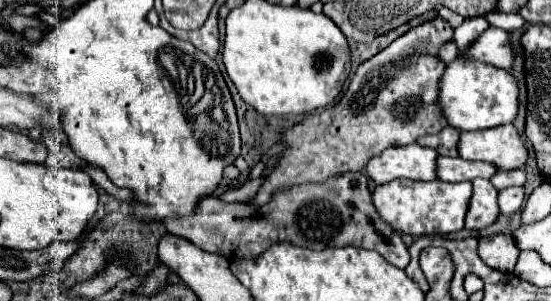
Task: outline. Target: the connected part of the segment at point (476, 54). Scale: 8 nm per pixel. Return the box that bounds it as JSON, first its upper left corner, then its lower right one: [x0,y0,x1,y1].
[469,26,515,70]

